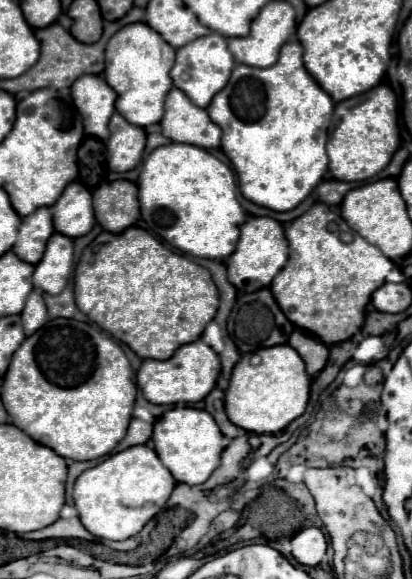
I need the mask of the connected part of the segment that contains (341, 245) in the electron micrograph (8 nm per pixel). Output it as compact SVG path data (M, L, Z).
M324 203L312 205L302 217L288 223L286 239L290 250L288 265L274 277L270 287L280 309L298 329L314 333L326 345L350 339L364 325L370 295L384 285L384 277L394 263L352 231L336 209Z

